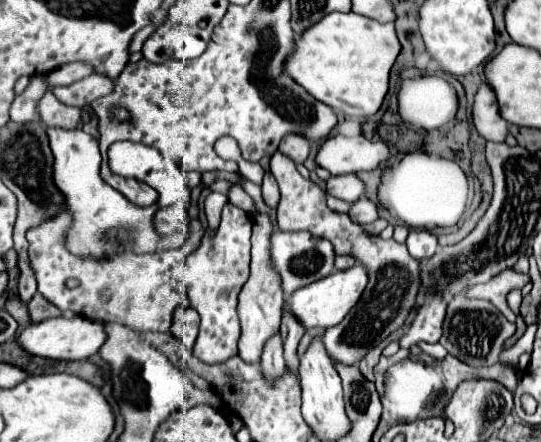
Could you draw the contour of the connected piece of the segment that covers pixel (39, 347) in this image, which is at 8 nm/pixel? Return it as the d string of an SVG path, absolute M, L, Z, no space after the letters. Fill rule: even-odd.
M75 315L73 319L55 317L43 323L33 323L17 337L17 341L31 355L61 359L61 361L77 361L77 359L89 359L97 355L103 343L107 341L107 331L105 331L105 323L99 319L81 317L81 315Z

